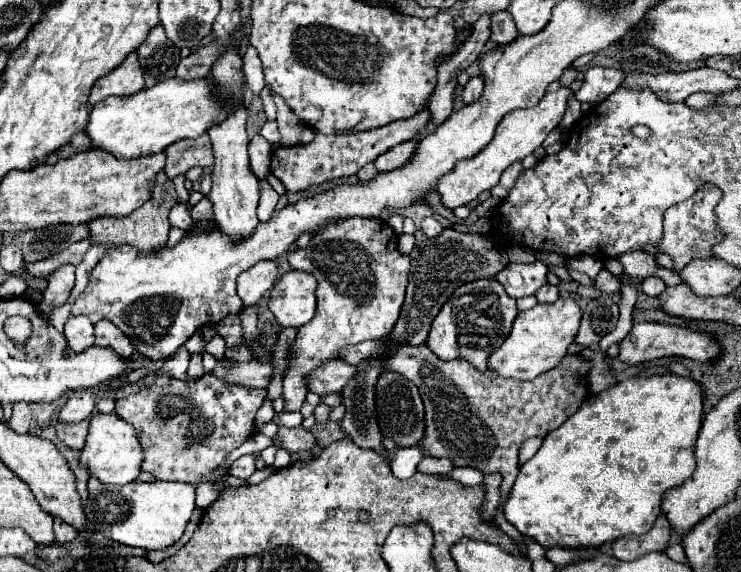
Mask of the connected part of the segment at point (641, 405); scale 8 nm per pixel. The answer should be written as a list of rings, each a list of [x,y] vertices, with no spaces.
[[[675,374],[649,376],[649,378],[629,378],[629,380],[623,380],[617,386],[611,386],[611,388],[599,392],[599,394],[591,394],[575,414],[571,414],[559,428],[555,428],[553,432],[549,432],[543,438],[537,454],[521,466],[519,476],[517,476],[517,480],[515,480],[511,492],[509,492],[509,498],[503,504],[503,514],[523,536],[533,538],[543,548],[555,548],[555,546],[573,548],[573,550],[599,548],[605,542],[615,542],[617,538],[623,538],[623,536],[645,534],[647,530],[651,530],[653,522],[661,514],[659,506],[661,506],[663,494],[669,488],[679,486],[683,480],[687,480],[693,474],[693,470],[695,470],[693,446],[695,446],[695,440],[697,440],[697,434],[699,434],[701,422],[703,422],[701,386],[697,382],[693,382],[693,380],[689,380],[689,378],[681,378],[681,376],[675,376]]]

